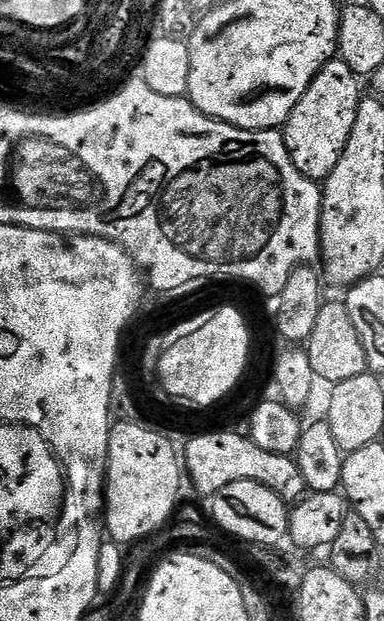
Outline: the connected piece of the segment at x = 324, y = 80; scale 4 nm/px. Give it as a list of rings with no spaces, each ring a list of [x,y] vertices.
[[[340,60],[328,62],[315,76],[315,80],[303,92],[303,100],[295,104],[291,116],[285,121],[283,133],[287,152],[303,176],[312,182],[321,184],[335,172],[343,148],[347,148],[347,139],[351,128],[355,128],[355,116],[363,97],[362,79],[347,64]]]

